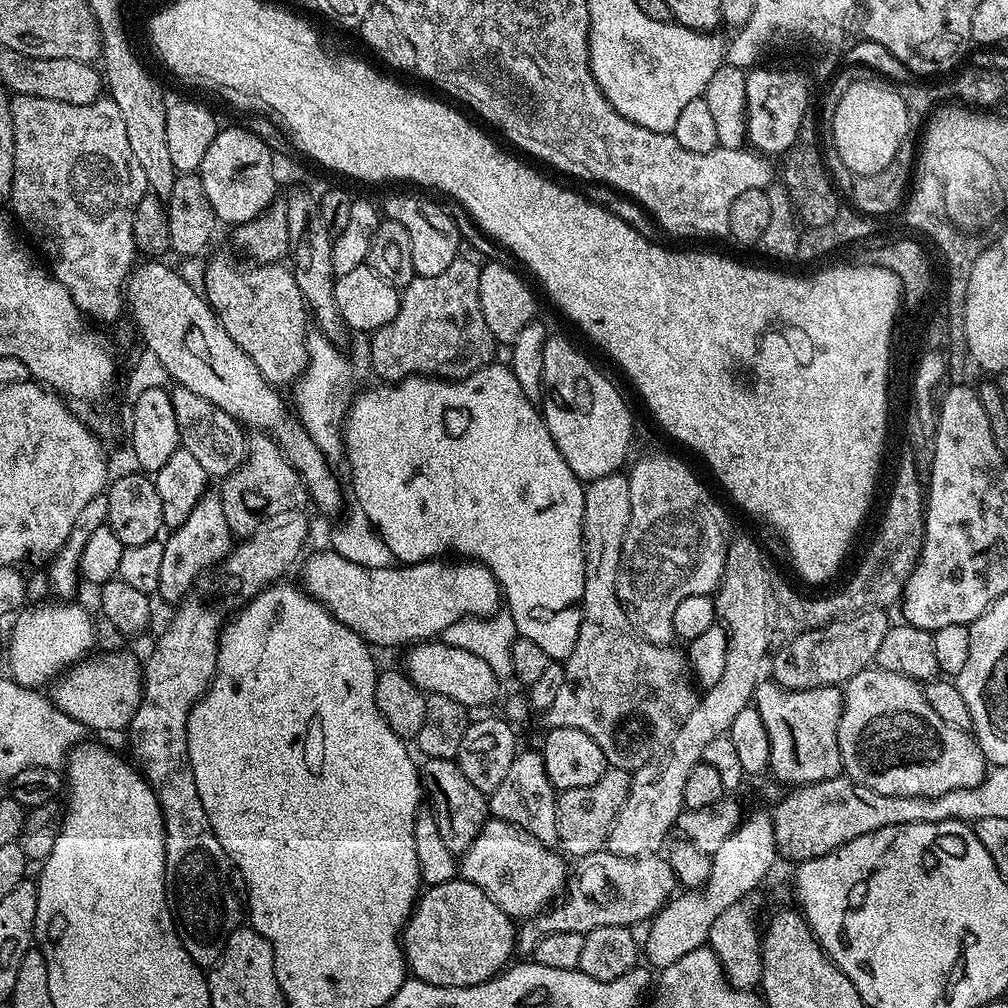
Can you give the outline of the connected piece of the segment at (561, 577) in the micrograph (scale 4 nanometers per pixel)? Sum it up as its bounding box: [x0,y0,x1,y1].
[342,362,585,662]

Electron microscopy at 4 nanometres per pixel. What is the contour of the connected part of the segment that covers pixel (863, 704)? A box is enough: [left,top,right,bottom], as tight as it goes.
[838,666,986,796]

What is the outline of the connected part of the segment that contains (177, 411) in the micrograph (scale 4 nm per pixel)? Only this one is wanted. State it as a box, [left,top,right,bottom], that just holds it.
[170,386,248,478]

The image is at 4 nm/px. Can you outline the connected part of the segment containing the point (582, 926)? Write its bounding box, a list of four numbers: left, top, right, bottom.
[516,850,678,954]

